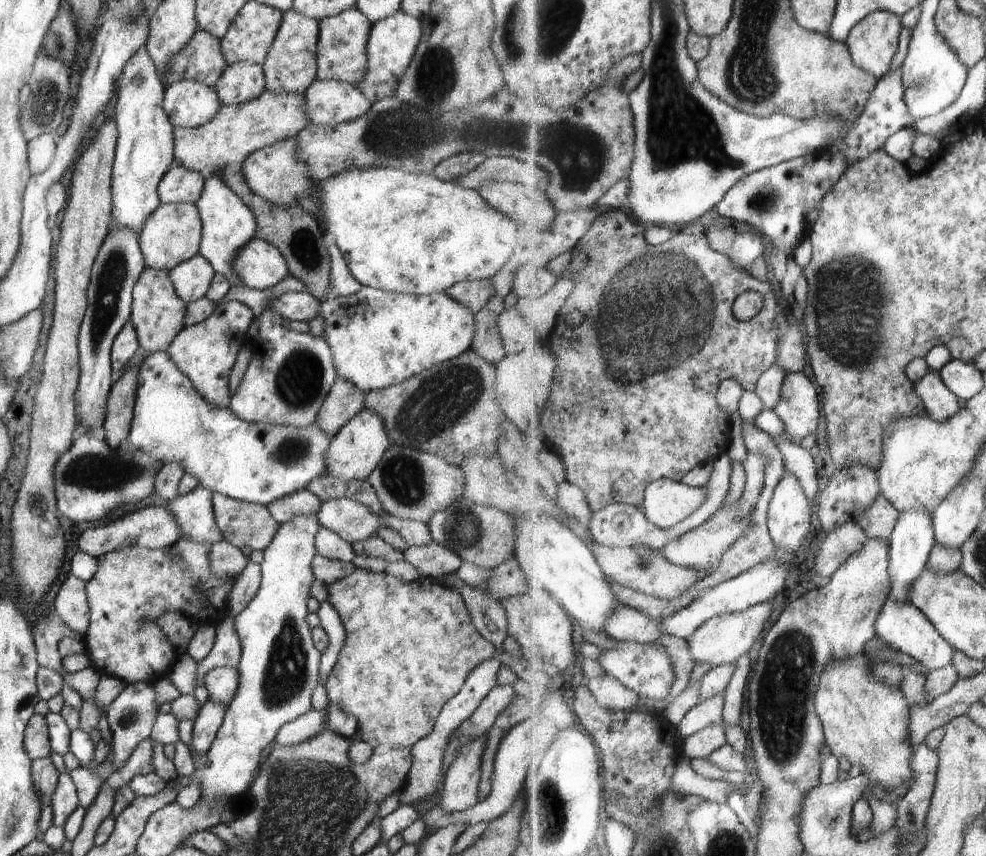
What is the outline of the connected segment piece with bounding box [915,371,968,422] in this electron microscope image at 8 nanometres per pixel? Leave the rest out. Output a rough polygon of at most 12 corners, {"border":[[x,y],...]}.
{"border":[[929,371],[915,386],[938,422],[956,418],[968,402]]}

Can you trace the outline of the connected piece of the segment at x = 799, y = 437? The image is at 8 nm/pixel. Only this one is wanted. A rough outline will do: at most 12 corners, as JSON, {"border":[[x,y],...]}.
{"border":[[788,375],[775,411],[799,443],[820,426],[816,384]]}

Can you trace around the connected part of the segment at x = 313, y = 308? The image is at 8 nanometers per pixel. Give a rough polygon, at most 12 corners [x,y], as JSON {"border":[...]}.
{"border":[[284,292],[265,308],[282,318],[310,322],[321,301],[302,292]]}

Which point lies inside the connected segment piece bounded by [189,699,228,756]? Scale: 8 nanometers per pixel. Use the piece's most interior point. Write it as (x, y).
(209, 719)

